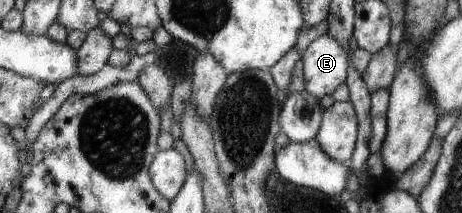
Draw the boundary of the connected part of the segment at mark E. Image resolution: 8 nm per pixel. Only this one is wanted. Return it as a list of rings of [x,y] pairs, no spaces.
[[[330,35],[317,37],[301,55],[304,90],[313,97],[330,95],[347,79],[350,51]]]

